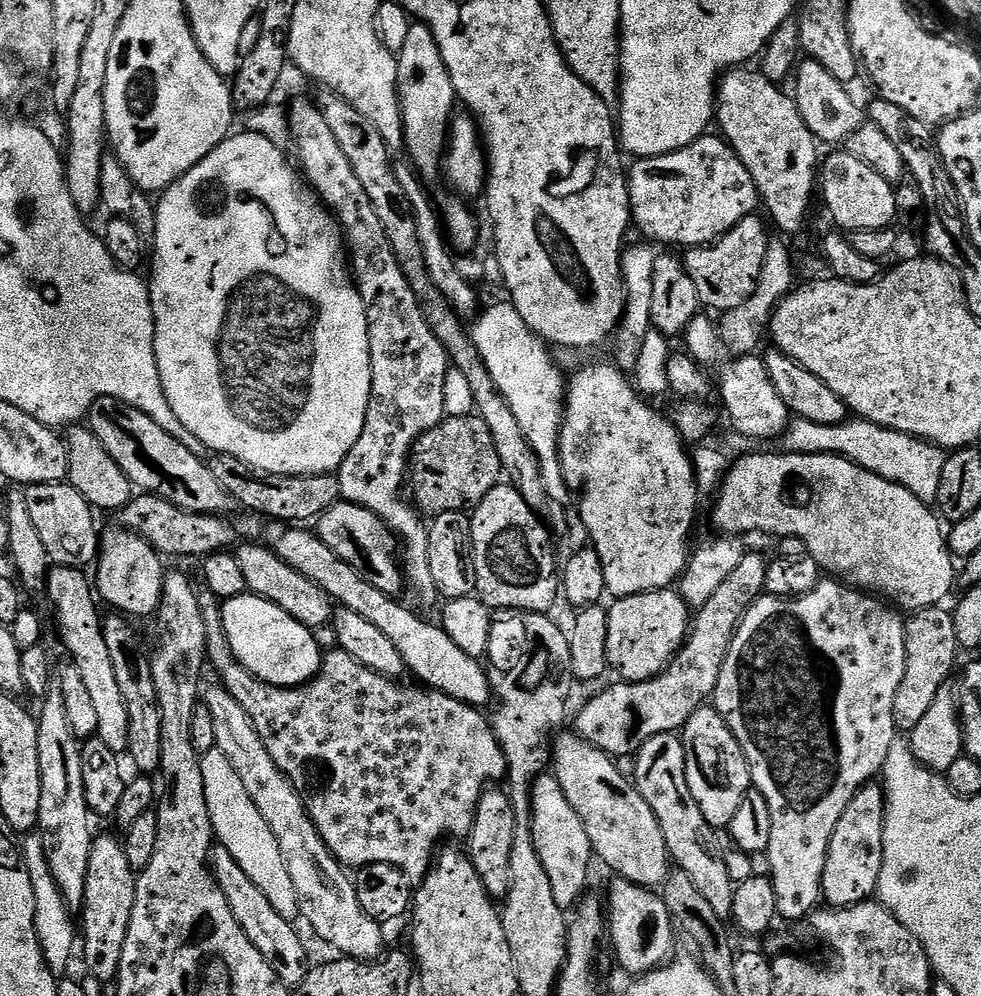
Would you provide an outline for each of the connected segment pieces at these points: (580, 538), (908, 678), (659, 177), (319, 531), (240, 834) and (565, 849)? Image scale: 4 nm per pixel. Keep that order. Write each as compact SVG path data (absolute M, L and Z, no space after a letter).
M511 302L496 304L488 313L486 312L471 325L472 341L474 346L478 346L478 354L482 354L482 362L486 362L486 368L490 370L490 376L494 378L498 390L506 398L510 410L514 410L514 418L518 418L518 426L522 426L522 434L526 434L530 446L536 452L546 492L552 499L553 504L562 510L564 544L569 551L576 551L587 545L589 538L586 526L580 517L580 509L574 503L574 494L568 488L568 483L564 481L562 466L560 465L560 425L564 423L566 376L560 373L555 358L548 353L550 351L549 345L532 331L532 327L525 322L522 314L518 314L518 310Z
M944 606L915 609L904 621L904 637L906 638L906 670L902 674L902 682L898 682L898 694L894 694L894 722L901 733L911 734L914 726L922 722L926 710L930 710L934 698L938 698L938 690L946 686L948 675L956 664L958 645L951 611Z
M705 134L700 139L695 140L690 146L686 146L677 152L670 154L662 154L661 156L645 156L635 161L636 165L631 165L630 171L627 173L626 179L628 182L628 193L630 194L630 202L632 203L632 219L635 227L640 227L645 232L647 239L652 242L661 240L664 244L684 244L683 246L699 246L702 244L711 244L718 236L724 236L729 232L735 224L742 222L742 218L746 215L755 213L758 205L761 203L760 191L756 188L754 178L750 174L750 170L746 170L746 166L742 162L742 158L738 158L738 154L732 145L727 140L721 138L719 135Z
M337 502L321 513L314 524L314 531L342 562L354 566L370 582L370 586L378 586L382 594L399 597L400 591L406 588L406 577L402 571L399 559L392 557L392 551L397 551L398 544L388 528L370 510L349 504Z
M212 748L201 755L200 765L202 782L206 786L206 806L210 810L212 831L219 847L234 854L234 862L246 870L250 882L266 894L270 906L274 906L282 918L295 921L300 916L300 903L296 901L294 882L286 871L286 862L282 862L282 850L278 850L278 842L274 834L270 834L270 826L266 826L266 818L262 818L262 814L258 814L258 806L250 802L250 794L246 794L246 786L242 786L226 754Z
M542 774L532 783L532 833L538 858L542 858L542 867L550 878L550 890L554 890L554 902L565 910L575 909L585 895L588 867L594 864L594 853L586 826L574 814L574 806L570 806L555 774Z

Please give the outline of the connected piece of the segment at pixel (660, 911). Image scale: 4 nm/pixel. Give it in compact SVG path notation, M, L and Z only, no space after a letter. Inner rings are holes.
M616 876L608 884L606 895L606 930L612 936L616 960L631 974L643 974L660 967L673 955L672 930L674 921L666 910L666 902L659 891Z

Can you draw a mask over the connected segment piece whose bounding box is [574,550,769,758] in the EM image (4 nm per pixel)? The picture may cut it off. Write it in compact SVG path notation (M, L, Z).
M745 551L738 566L727 575L714 596L708 602L698 608L694 619L690 624L690 631L684 641L683 648L673 656L667 668L659 676L653 676L651 680L637 680L635 682L616 682L613 688L600 692L580 712L580 717L574 725L575 731L583 740L589 740L593 746L602 749L613 758L620 756L631 757L641 744L658 734L667 732L679 733L684 723L694 714L694 710L705 707L704 700L713 695L718 686L718 678L722 674L722 662L726 662L728 648L732 639L736 637L736 631L740 625L740 619L752 608L753 602L762 594L766 582L766 570L769 561L764 560L760 552Z

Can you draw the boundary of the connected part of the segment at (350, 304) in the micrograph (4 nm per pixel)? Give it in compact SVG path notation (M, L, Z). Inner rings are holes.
M247 130L241 132L241 136L236 136L237 134L229 135L228 139L222 141L210 155L202 158L202 162L198 162L186 175L180 177L170 187L164 189L158 203L155 205L156 235L151 237L150 240L152 280L150 276L148 293L152 295L154 354L158 362L158 374L162 382L162 390L170 402L170 410L174 410L174 414L178 414L178 422L182 422L182 426L186 426L186 430L190 430L190 434L194 434L194 438L201 440L205 449L211 450L213 453L220 452L222 454L233 455L234 458L248 463L250 467L268 471L270 474L298 476L332 474L339 469L341 462L346 458L346 454L350 454L354 442L358 442L358 434L362 434L362 426L366 422L366 410L370 402L370 394L372 393L372 363L370 362L370 334L368 333L368 323L366 322L366 306L362 302L362 294L356 289L356 281L350 271L350 257L346 251L344 234L341 232L340 225L337 224L335 216L328 211L328 205L317 196L316 191L311 186L305 183L301 173L295 167L292 169L288 165L288 160L284 157L287 155L278 146L274 146L274 142L270 142L266 138L262 138L258 134Z

